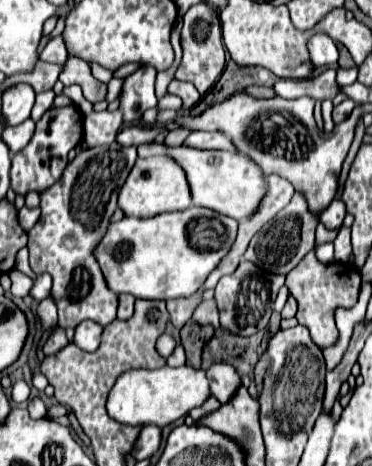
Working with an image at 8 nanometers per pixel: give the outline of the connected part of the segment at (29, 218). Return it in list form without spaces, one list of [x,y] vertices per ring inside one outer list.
[[[23,207],[21,211],[19,211],[19,221],[21,221],[21,225],[23,225],[23,229],[31,229],[35,223],[37,223],[37,217],[39,217],[39,207]]]

